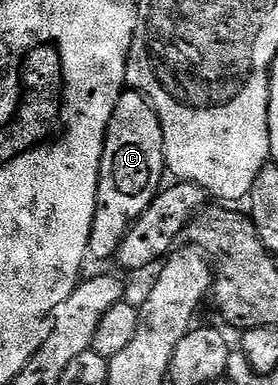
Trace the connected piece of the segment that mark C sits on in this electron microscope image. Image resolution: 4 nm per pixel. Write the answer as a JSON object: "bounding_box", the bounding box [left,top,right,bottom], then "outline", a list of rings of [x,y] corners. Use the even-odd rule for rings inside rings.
{"bounding_box":[88,89,165,259],"outline":[[[127,89],[120,96],[106,129],[106,143],[98,177],[96,212],[88,240],[88,254],[91,259],[113,259],[117,255],[118,246],[130,230],[131,224],[150,207],[154,195],[159,193],[165,170],[164,132],[158,114],[145,94]]]}

